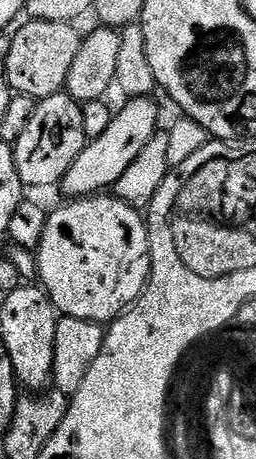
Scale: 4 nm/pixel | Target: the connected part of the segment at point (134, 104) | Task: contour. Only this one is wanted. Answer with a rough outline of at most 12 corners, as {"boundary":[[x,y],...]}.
{"boundary":[[131,98],[88,140],[61,185],[67,198],[106,193],[149,146],[151,98]]}

